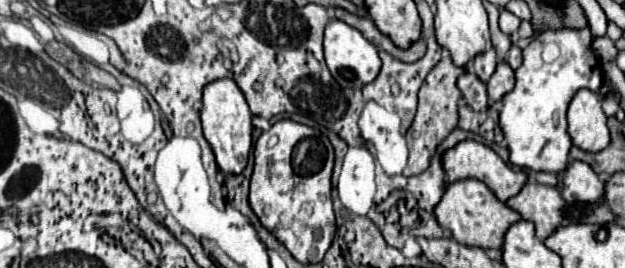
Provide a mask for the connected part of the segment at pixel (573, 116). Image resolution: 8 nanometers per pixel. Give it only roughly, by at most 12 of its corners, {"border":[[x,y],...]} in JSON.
{"border":[[579,90],[567,110],[569,136],[585,152],[609,146],[599,94]]}

